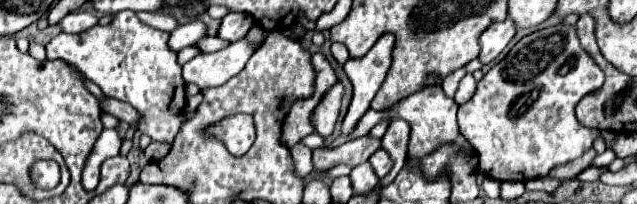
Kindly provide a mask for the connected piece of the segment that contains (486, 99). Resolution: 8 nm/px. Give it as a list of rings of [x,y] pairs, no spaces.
[[[560,23],[556,27],[546,27],[522,37],[508,51],[508,55],[478,81],[472,99],[458,109],[460,131],[476,149],[480,157],[480,171],[498,181],[528,181],[536,177],[546,177],[554,167],[580,159],[588,149],[592,149],[598,137],[602,137],[606,145],[612,145],[616,139],[614,131],[586,129],[574,117],[576,103],[584,95],[600,89],[602,83],[604,73],[590,59],[590,55],[582,51],[574,27]]]

